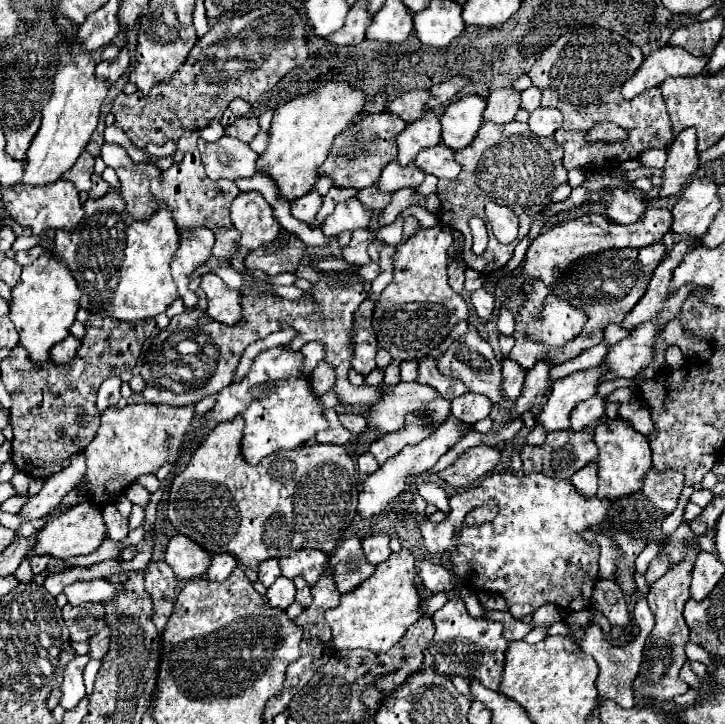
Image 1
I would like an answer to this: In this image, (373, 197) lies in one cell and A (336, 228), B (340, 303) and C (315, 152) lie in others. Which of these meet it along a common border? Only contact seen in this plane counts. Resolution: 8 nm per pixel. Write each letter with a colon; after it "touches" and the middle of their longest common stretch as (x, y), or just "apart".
A: touches (363, 205)
B: apart
C: apart

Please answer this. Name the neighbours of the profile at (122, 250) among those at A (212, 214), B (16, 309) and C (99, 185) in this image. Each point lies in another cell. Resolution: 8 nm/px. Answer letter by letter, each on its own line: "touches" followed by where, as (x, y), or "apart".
A: touches (148, 216)
B: touches (71, 274)
C: touches (100, 196)

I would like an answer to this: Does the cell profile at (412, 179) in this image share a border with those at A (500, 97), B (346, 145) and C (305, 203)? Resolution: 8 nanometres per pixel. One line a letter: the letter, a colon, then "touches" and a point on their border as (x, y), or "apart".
A: apart
B: touches (382, 170)
C: apart

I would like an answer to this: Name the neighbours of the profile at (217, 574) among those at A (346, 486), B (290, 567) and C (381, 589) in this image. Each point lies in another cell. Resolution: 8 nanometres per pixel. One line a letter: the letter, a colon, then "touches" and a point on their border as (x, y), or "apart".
A: touches (229, 554)
B: apart
C: apart

